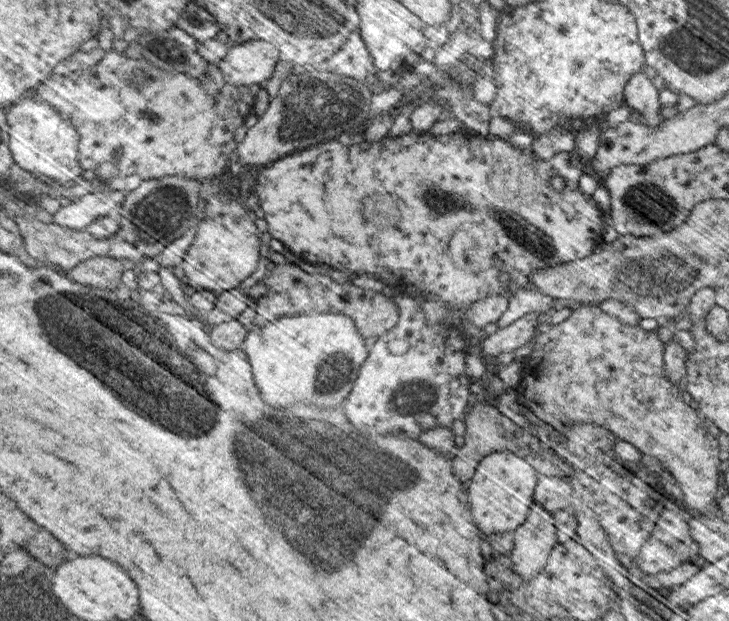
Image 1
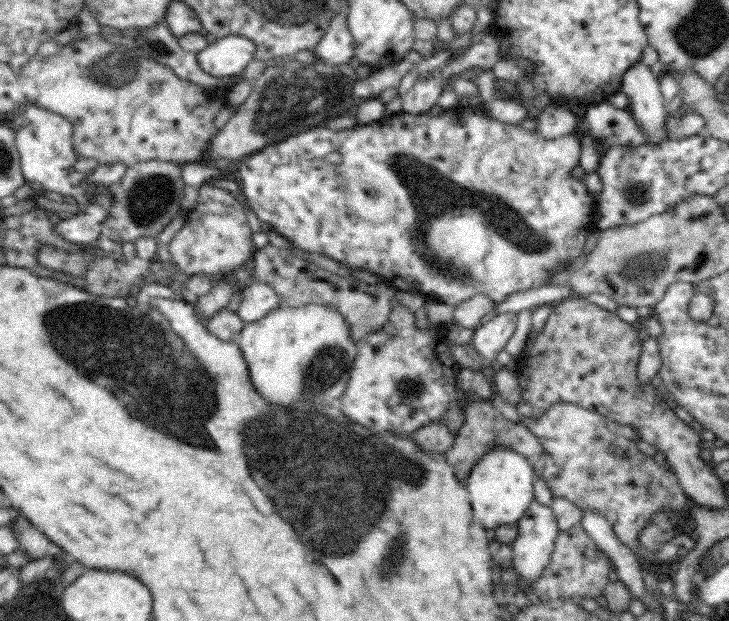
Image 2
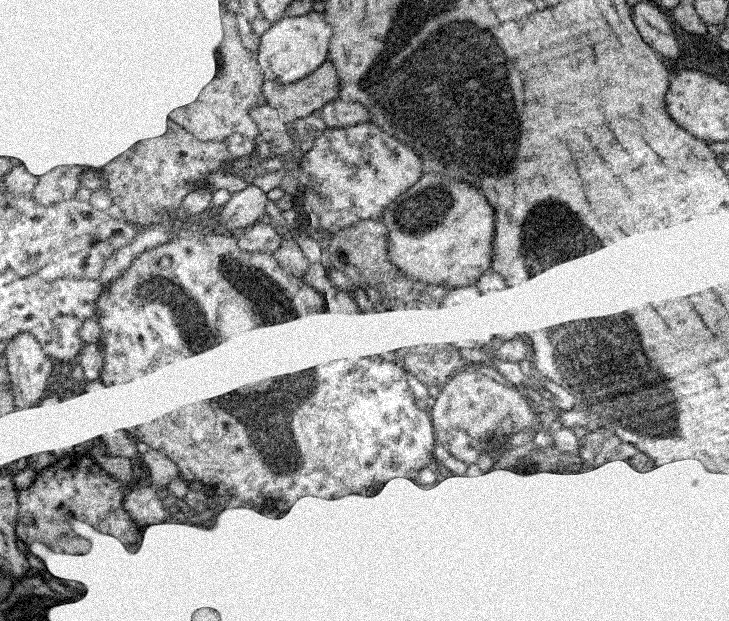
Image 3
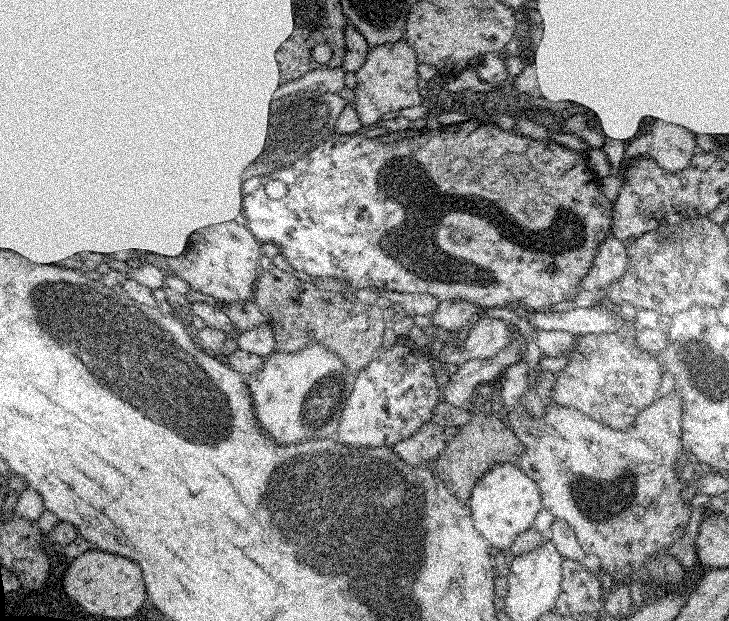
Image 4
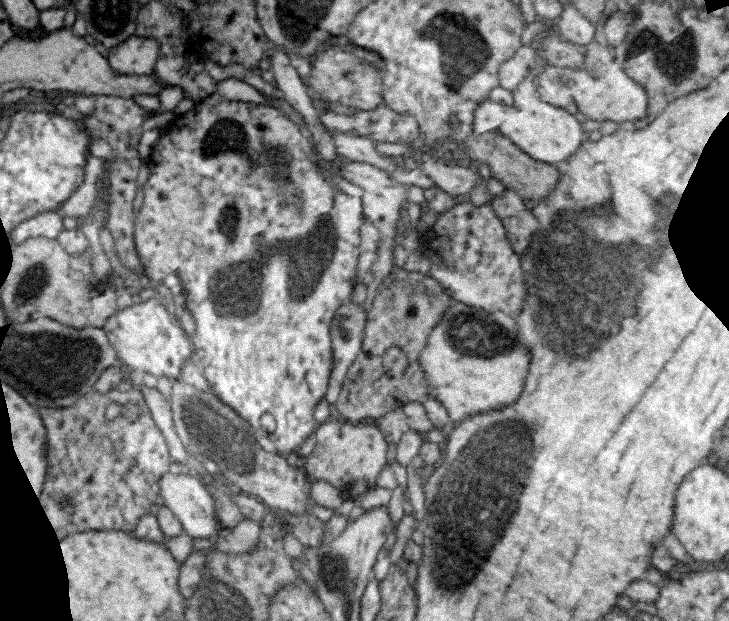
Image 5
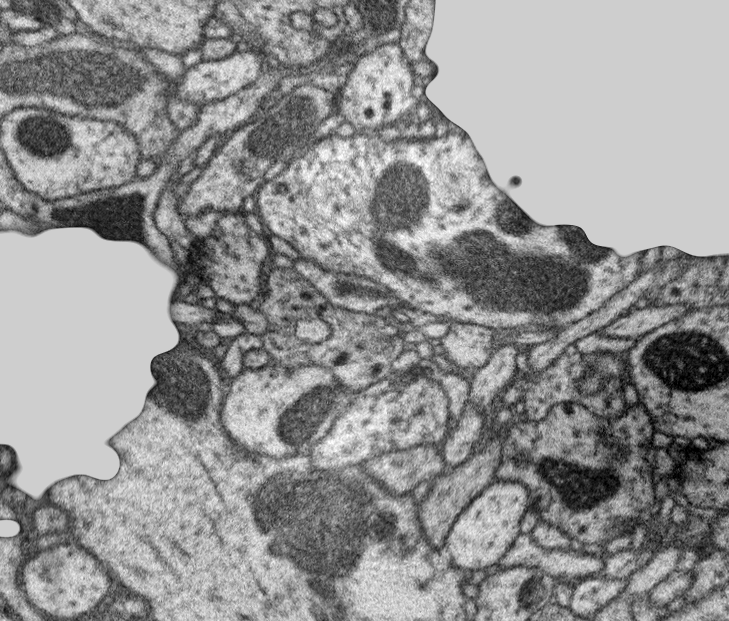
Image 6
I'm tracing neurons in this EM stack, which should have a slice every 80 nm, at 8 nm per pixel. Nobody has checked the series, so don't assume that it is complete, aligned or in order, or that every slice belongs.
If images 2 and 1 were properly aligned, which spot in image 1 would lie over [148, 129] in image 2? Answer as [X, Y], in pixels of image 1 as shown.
[162, 140]

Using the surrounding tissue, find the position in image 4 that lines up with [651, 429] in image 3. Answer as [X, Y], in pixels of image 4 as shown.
[48, 286]

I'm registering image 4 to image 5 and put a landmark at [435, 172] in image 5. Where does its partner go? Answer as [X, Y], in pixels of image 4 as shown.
[465, 378]

